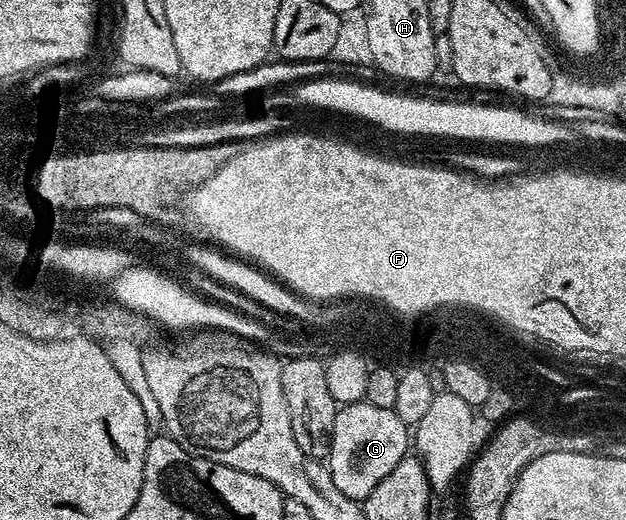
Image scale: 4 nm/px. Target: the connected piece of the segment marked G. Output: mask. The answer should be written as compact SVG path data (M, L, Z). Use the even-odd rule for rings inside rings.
M358 401L352 405L344 405L336 412L333 431L331 432L331 450L328 451L325 464L333 475L333 483L337 483L337 491L341 495L349 495L349 499L362 503L397 467L397 463L409 453L409 427L396 415L394 409L373 407L366 401Z

